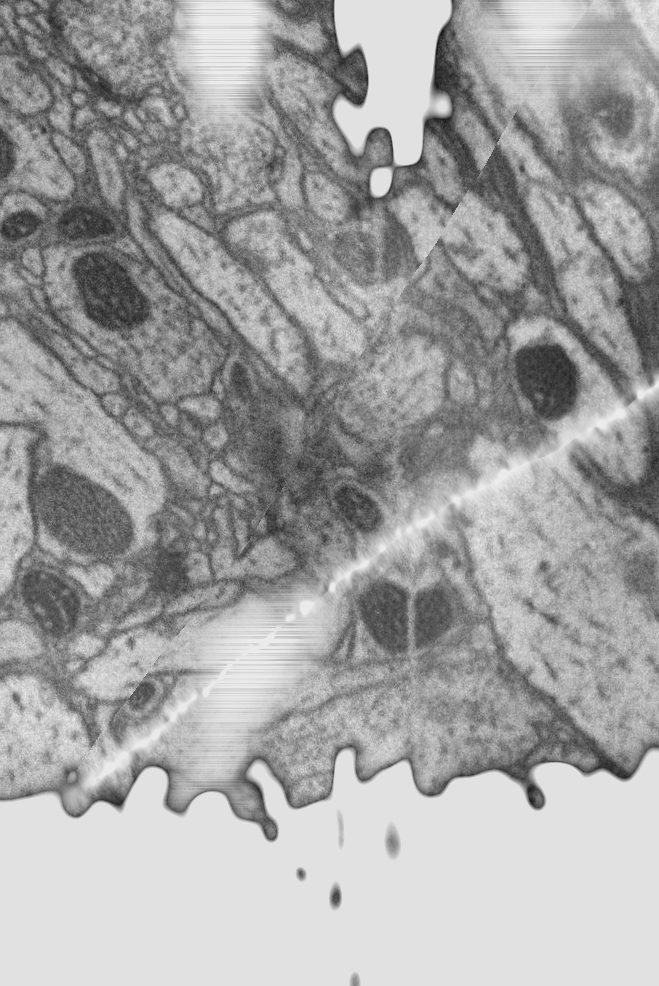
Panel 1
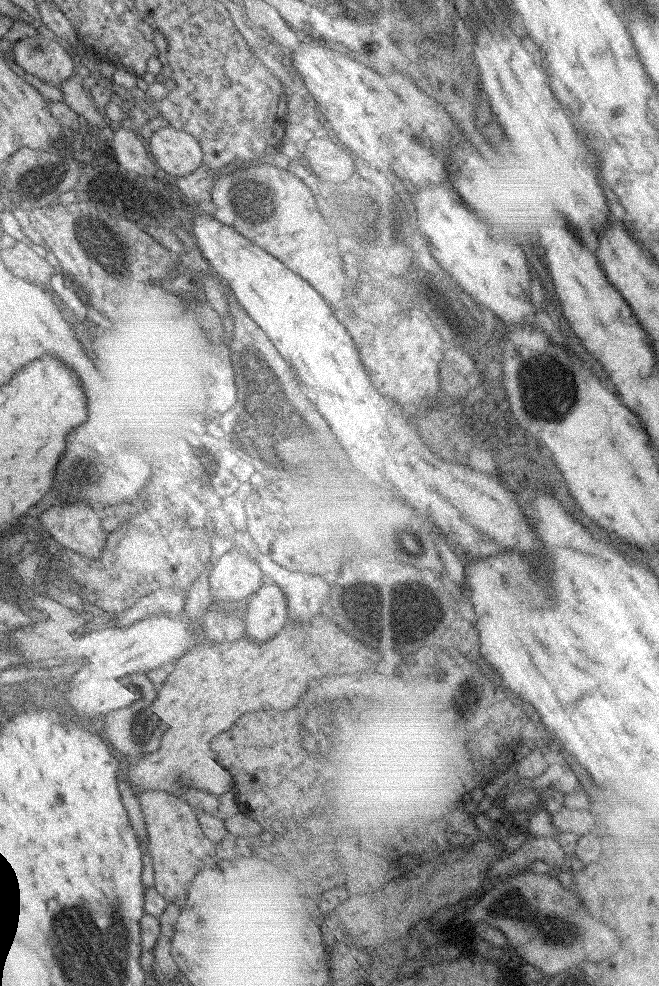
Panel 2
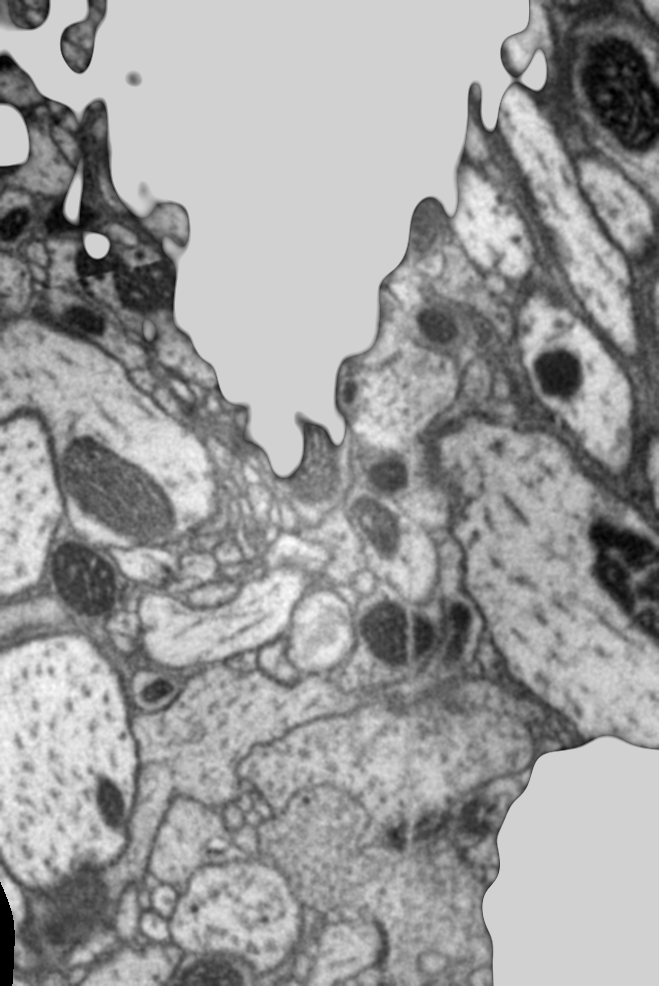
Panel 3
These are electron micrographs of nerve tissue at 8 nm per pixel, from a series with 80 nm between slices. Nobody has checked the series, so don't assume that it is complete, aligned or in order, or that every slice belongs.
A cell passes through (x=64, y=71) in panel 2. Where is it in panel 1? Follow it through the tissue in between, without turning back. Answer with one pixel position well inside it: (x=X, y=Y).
(x=14, y=79)

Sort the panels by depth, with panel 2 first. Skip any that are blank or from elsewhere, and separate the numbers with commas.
2, 1, 3

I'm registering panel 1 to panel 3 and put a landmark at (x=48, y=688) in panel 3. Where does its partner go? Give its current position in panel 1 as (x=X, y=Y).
(x=17, y=714)

